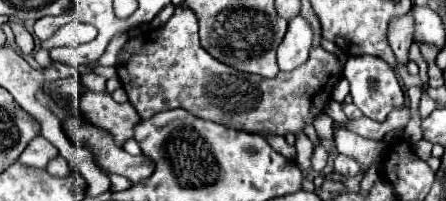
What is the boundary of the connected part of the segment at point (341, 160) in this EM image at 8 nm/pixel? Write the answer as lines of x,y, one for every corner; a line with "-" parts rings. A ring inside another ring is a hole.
338,153
336,159
334,159
334,171
340,173
340,175
356,175
360,171
360,165
354,157

